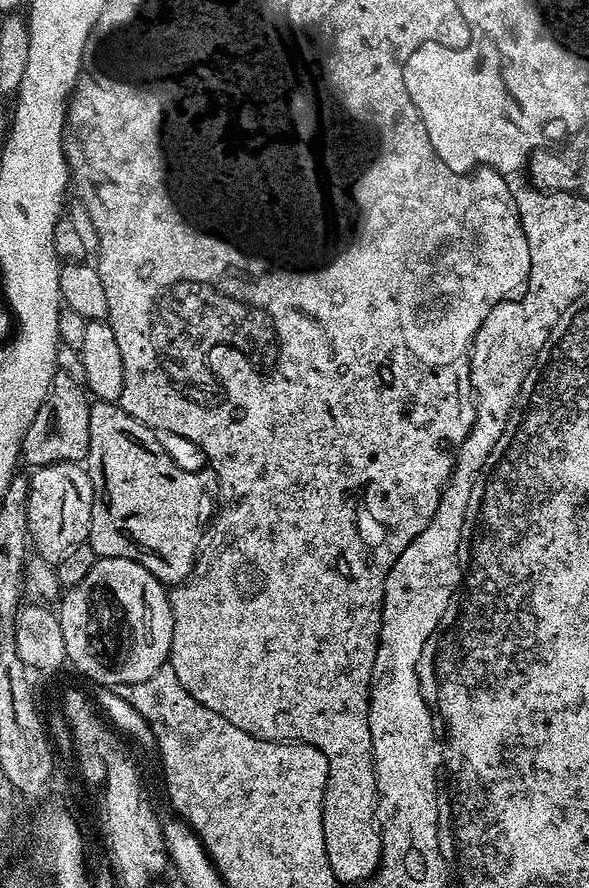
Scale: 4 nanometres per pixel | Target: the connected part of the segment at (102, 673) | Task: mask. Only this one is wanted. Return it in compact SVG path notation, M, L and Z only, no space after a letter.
M98 558L90 574L67 589L58 604L67 663L96 684L146 682L170 660L174 618L168 593L146 566L126 558Z

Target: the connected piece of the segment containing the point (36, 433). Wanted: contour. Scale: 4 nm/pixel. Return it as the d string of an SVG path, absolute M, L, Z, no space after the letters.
M57 371L38 414L34 414L34 422L30 422L30 430L26 430L26 438L20 447L23 463L32 464L33 469L38 469L44 464L80 462L87 457L89 442L89 397L82 385L74 382L74 378Z

